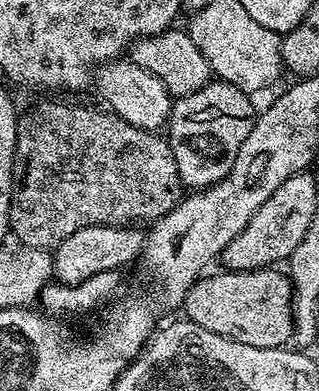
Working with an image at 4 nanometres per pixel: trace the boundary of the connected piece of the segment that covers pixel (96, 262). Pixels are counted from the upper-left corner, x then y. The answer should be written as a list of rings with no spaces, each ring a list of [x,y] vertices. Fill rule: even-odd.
[[[85,226],[69,234],[53,249],[55,269],[53,276],[60,284],[80,284],[85,278],[102,272],[119,272],[126,264],[140,259],[145,239],[144,229],[139,226]]]

